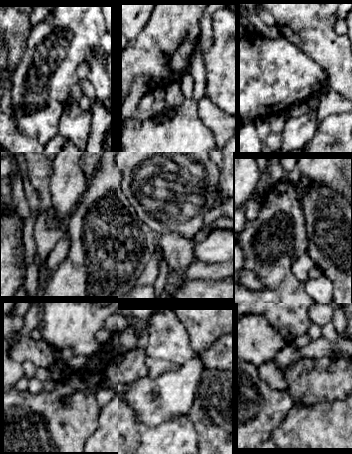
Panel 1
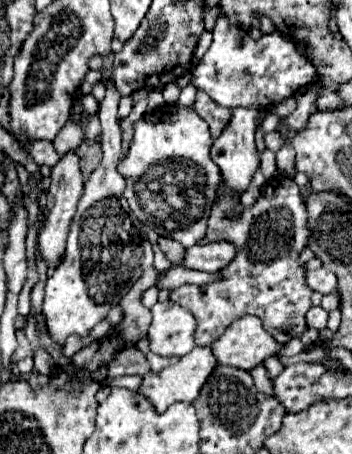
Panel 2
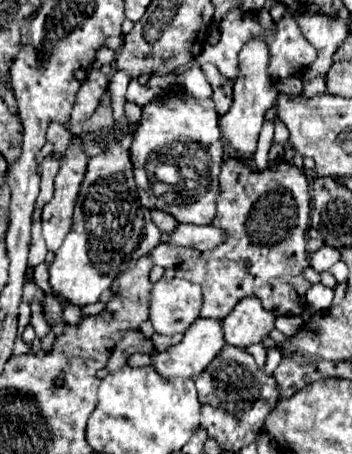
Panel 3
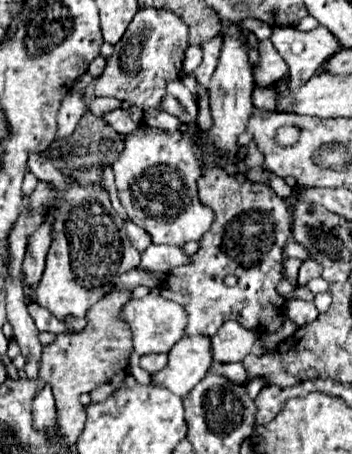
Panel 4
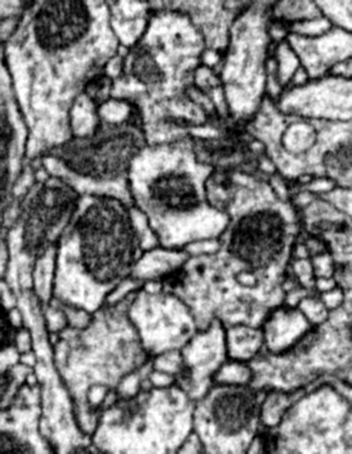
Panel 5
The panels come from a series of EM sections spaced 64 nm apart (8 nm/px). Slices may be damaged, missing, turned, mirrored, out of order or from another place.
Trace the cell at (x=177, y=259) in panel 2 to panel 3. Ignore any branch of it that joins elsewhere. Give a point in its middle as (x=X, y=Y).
(x=166, y=223)

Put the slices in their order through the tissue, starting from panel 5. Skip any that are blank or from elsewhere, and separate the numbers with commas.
5, 4, 3, 2, 1

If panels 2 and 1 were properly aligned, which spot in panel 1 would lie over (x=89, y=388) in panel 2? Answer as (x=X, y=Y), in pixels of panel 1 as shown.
(x=92, y=385)

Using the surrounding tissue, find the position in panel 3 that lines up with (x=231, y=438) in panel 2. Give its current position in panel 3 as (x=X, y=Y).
(x=232, y=417)

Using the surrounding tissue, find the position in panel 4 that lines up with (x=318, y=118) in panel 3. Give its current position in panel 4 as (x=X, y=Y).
(x=297, y=136)

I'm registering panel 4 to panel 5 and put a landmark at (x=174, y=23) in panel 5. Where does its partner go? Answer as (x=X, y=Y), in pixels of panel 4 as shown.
(x=160, y=23)

